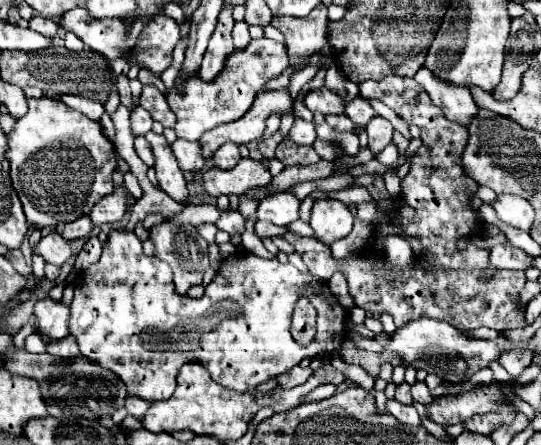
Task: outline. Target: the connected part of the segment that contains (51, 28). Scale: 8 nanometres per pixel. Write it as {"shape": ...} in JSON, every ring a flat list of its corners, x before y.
{"shape":[[33,16,29,20,29,28,43,34,43,36,47,36,47,38,53,38,59,30,59,24,55,20,43,16]]}

